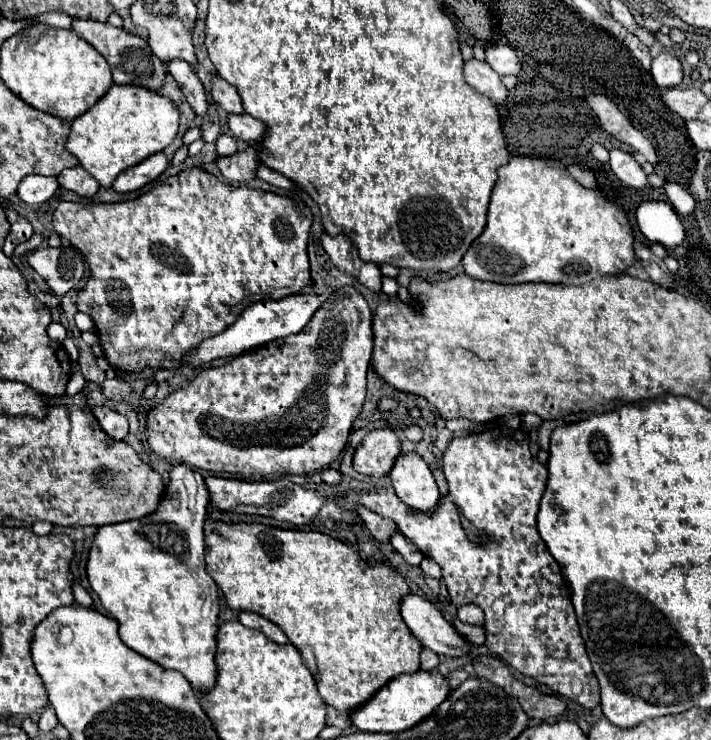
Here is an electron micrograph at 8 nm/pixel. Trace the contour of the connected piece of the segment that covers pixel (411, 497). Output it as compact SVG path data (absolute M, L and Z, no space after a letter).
M415 452L399 454L389 476L391 476L391 484L395 488L395 494L409 508L427 512L437 506L439 488L435 484L435 478L433 478L427 462L419 454L415 454Z

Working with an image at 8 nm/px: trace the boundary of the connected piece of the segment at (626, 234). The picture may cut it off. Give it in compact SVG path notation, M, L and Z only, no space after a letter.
M513 156L497 174L499 180L491 194L485 230L463 256L463 268L469 276L501 284L549 282L577 286L605 274L625 272L635 262L633 230L625 212L601 192L587 190L575 182L561 162L551 158Z

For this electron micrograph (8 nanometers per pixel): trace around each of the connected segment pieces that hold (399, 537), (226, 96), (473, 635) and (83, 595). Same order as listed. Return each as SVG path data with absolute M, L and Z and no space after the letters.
M395 533L391 538L391 544L406 560L408 564L419 566L424 556L417 547L405 538L401 533Z
M215 78L211 94L213 94L213 100L229 114L245 114L245 108L243 108L243 102L241 102L237 88L227 84L223 78Z
M458 618L454 620L453 625L460 634L464 635L473 644L484 645L484 627L471 626L470 624L465 624L461 622Z
M73 582L73 596L75 596L75 602L77 604L81 604L81 606L89 606L89 608L93 608L93 600L91 600L91 596L89 596L89 592L79 584L79 582Z

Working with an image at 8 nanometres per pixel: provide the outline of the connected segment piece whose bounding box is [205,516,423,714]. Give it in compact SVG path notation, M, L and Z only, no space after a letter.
M207 516L205 520L205 544L207 544L207 572L209 576L215 580L215 584L219 586L219 590L225 596L225 602L231 610L241 610L241 612L255 612L259 616L265 616L267 620L271 620L273 624L277 624L285 636L289 638L289 642L299 650L305 666L311 670L319 696L323 698L325 704L333 706L335 710L349 714L353 708L357 708L359 704L363 704L367 698L371 698L375 694L375 690L379 690L381 686L385 686L391 678L399 676L399 674L413 674L419 670L419 652L421 652L421 644L419 640L415 640L415 636L411 636L407 624L403 622L401 614L399 614L399 600L403 596L409 594L409 586L405 582L405 578L401 574L397 574L395 570L391 570L387 564L377 564L377 566L367 566L359 554L349 548L347 544L321 534L321 532L303 532L303 530L281 530L281 528L265 528L263 524L227 524L221 520L213 520Z

